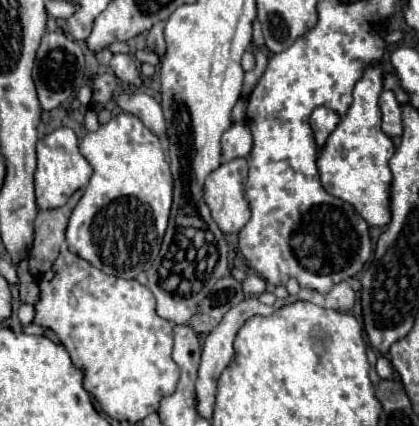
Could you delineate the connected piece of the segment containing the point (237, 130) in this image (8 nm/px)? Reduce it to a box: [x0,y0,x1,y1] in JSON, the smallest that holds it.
[221,123,253,161]

